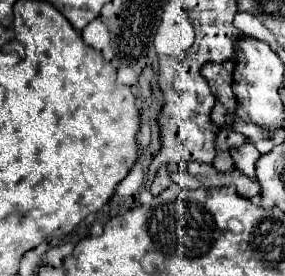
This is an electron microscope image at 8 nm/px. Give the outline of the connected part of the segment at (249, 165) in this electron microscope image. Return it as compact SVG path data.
M245 142L245 146L233 148L229 150L231 158L235 162L235 168L239 168L243 174L247 174L249 178L255 178L255 162L259 160L259 152L251 142Z

